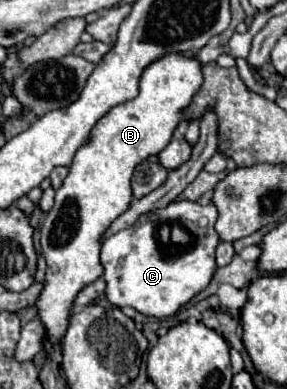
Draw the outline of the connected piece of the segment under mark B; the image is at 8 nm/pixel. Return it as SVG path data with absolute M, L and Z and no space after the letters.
M166 54L160 60L152 62L142 78L140 78L140 92L136 98L114 106L94 128L92 132L92 140L90 144L84 144L76 156L74 162L70 166L70 172L62 184L60 190L56 190L56 202L52 206L52 210L46 214L46 220L42 224L42 232L40 232L40 246L42 246L42 254L46 258L48 270L46 270L46 286L36 302L38 308L38 316L42 320L42 324L48 328L48 348L46 352L52 356L54 354L54 344L62 340L66 328L68 328L68 314L72 310L72 302L74 296L86 286L92 284L94 280L98 280L102 276L102 264L100 264L100 236L102 232L122 214L126 212L130 200L132 200L132 192L130 192L130 178L132 172L136 168L136 164L140 164L142 160L146 160L148 156L156 156L162 148L166 148L166 144L170 142L170 136L174 132L174 128L182 122L182 108L186 108L190 104L190 100L194 98L194 92L198 92L198 88L202 86L202 66L184 54Z

